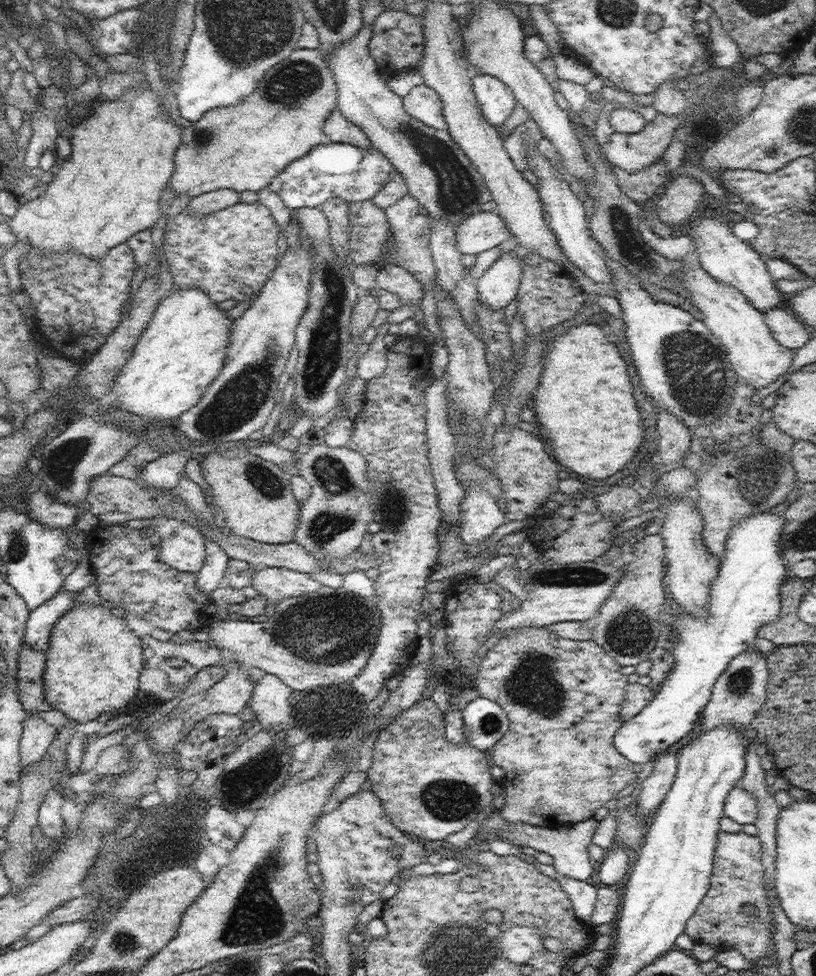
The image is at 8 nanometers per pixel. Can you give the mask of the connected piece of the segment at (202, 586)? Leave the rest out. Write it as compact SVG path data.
M206 536L204 538L206 558L197 572L196 588L198 592L208 595L225 583L225 570L230 558L216 541L209 540Z

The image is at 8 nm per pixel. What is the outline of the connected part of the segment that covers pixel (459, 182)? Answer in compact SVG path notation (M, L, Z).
M363 23L358 34L338 46L338 50L332 50L332 56L327 58L327 65L332 71L337 84L337 108L352 123L362 129L362 132L370 139L373 148L379 150L401 172L406 181L408 193L418 199L418 202L426 208L432 222L438 219L446 219L452 225L458 226L471 214L481 210L482 204L490 202L491 194L487 189L482 175L474 168L470 159L462 152L462 149L451 138L449 130L438 130L417 121L411 117L404 108L403 97L392 92L387 85L383 74L379 71L375 59L371 56L368 46L371 41L371 24Z

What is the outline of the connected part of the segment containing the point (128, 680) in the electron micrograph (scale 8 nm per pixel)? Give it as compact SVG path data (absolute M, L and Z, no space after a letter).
M77 603L55 622L45 652L43 691L48 704L76 723L92 721L102 712L128 706L138 689L138 677L146 661L142 659L141 637L130 631L116 606Z

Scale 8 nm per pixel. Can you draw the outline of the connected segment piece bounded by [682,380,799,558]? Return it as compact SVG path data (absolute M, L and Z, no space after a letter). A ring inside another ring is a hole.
M740 380L723 417L710 425L691 429L691 445L682 458L683 466L691 468L697 478L700 499L696 506L704 522L702 542L719 558L724 554L730 532L742 519L785 502L788 494L799 485L789 458L763 445L760 416L764 411L760 400L752 402L755 394L752 386Z

